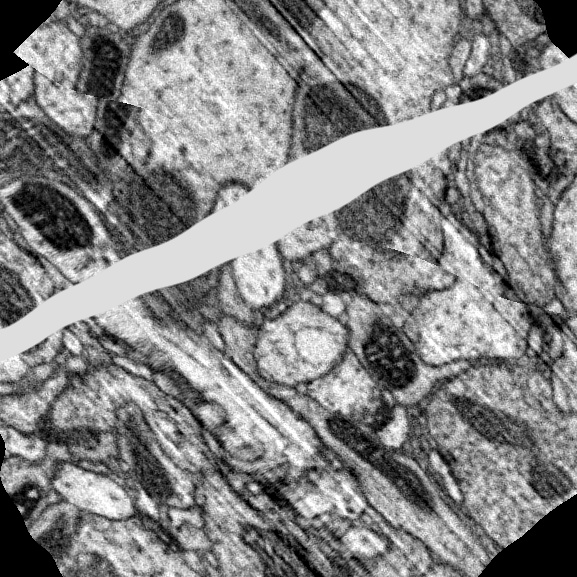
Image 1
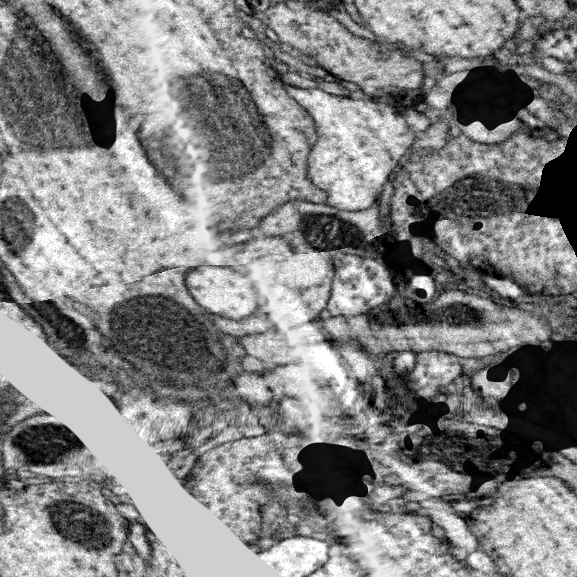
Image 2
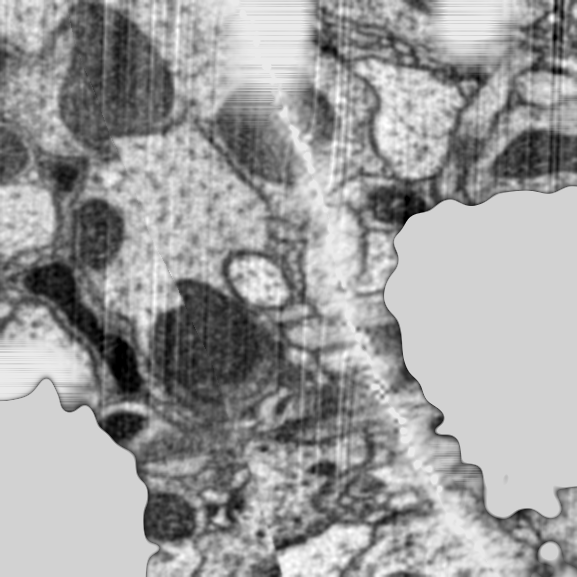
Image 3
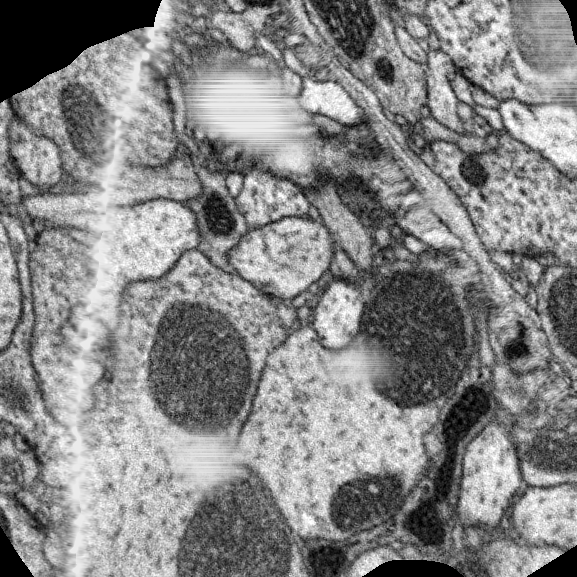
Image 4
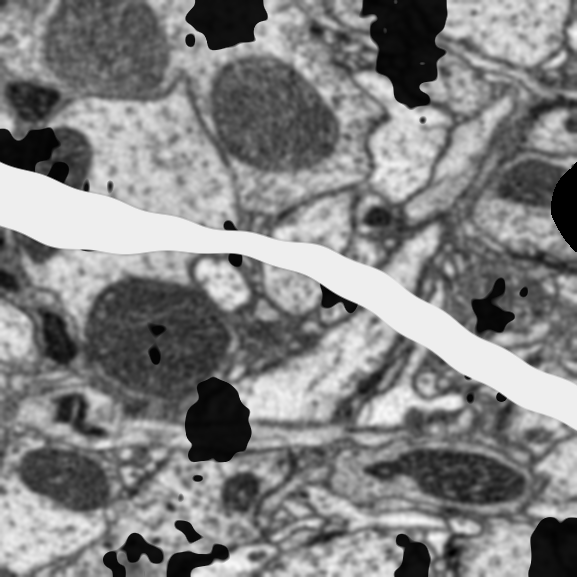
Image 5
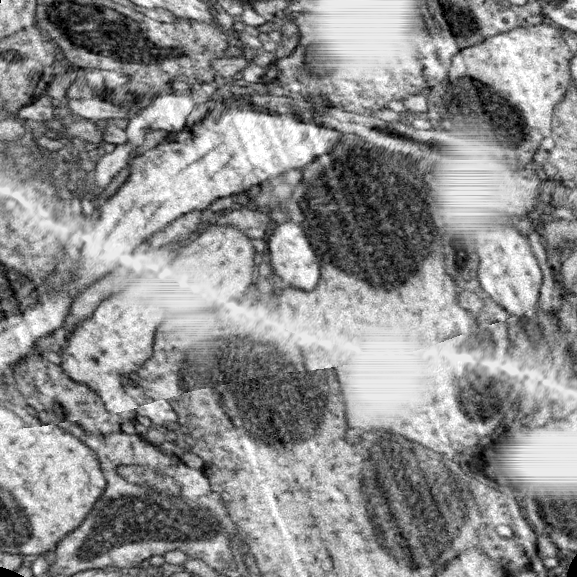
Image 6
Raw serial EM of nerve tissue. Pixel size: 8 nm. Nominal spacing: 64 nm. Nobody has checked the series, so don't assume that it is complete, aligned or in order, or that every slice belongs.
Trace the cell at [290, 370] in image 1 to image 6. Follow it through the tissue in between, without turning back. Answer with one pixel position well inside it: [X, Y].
[216, 264]

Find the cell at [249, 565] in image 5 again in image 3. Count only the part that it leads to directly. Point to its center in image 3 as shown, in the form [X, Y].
[320, 560]

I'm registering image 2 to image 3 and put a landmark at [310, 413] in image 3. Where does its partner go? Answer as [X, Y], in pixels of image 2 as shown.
[272, 427]

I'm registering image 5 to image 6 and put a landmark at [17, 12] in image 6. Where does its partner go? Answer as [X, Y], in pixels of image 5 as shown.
[545, 478]

